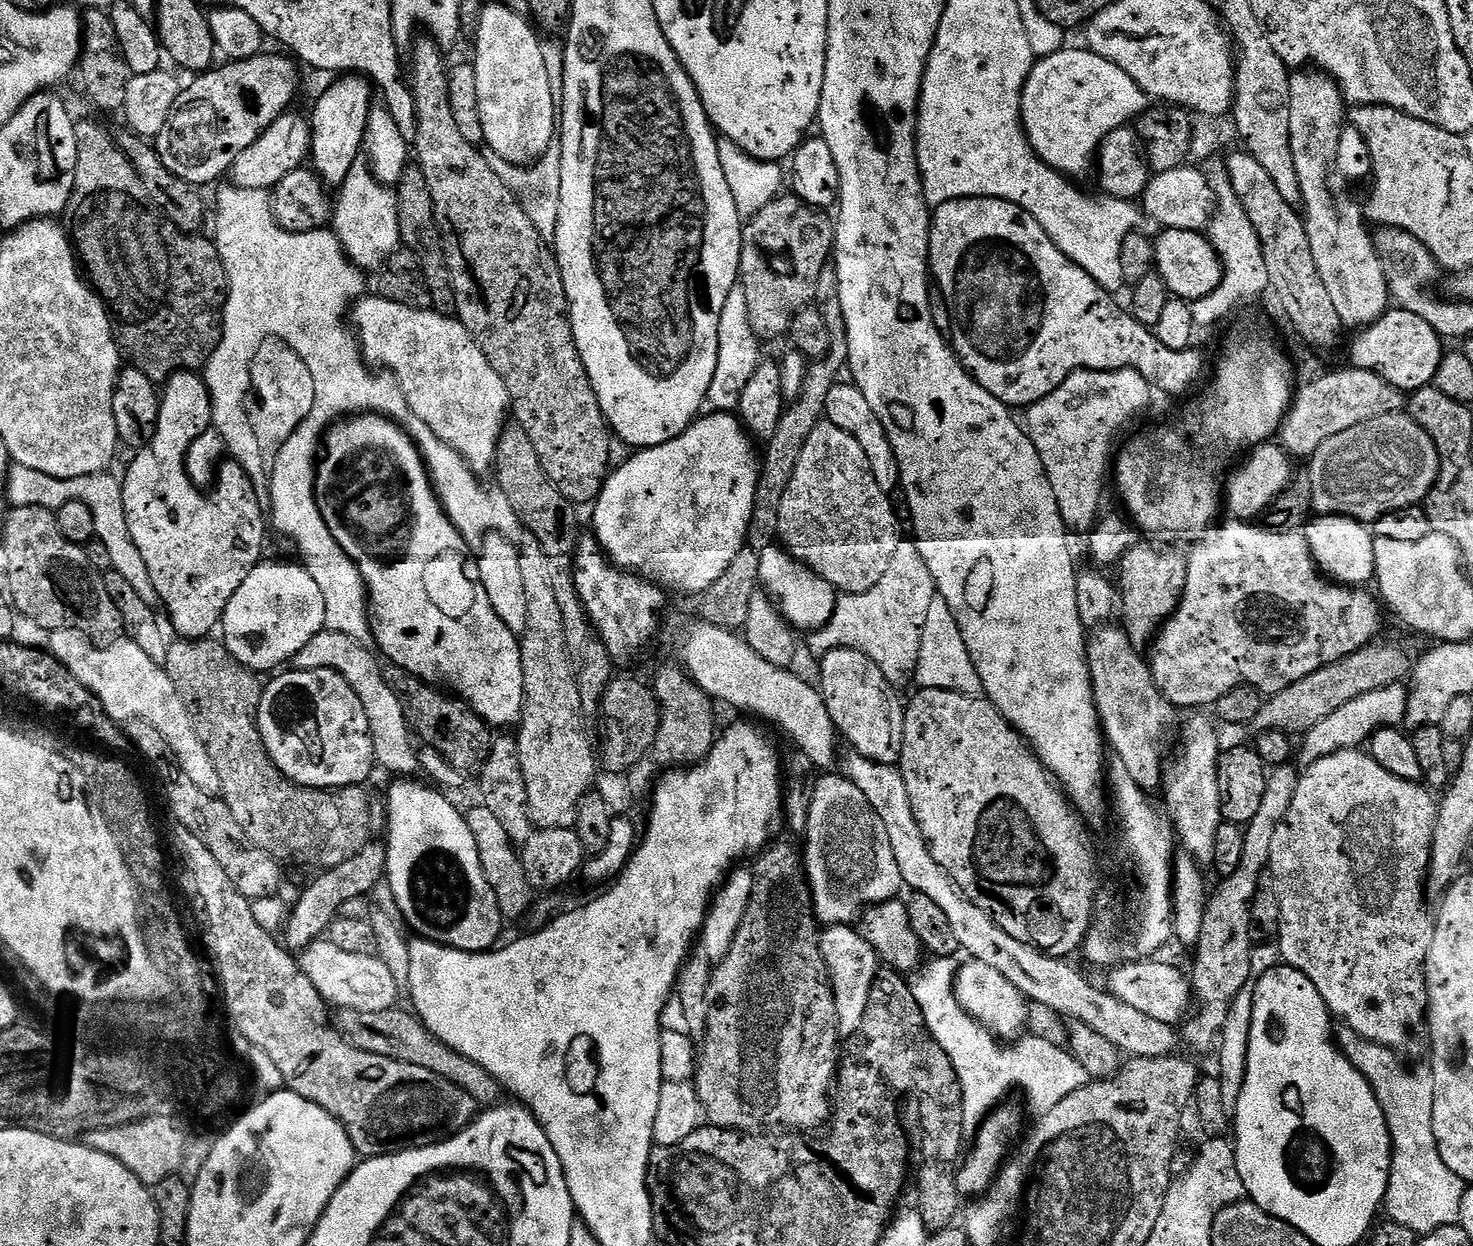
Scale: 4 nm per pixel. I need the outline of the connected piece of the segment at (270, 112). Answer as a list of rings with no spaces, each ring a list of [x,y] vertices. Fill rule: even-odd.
[[[261,54],[249,60],[234,60],[224,62],[220,69],[201,72],[189,84],[181,87],[178,98],[170,110],[168,126],[162,133],[162,140],[168,144],[155,145],[156,153],[162,158],[162,162],[178,178],[182,178],[188,184],[203,186],[212,184],[220,175],[227,173],[243,152],[265,130],[275,122],[278,117],[293,107],[292,99],[300,88],[300,72],[297,61],[291,55],[268,56]]]

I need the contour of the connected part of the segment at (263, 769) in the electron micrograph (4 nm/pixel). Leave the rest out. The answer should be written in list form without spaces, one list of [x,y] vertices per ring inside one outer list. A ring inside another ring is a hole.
[[[201,638],[190,640],[177,639],[169,643],[166,662],[162,665],[170,682],[178,690],[190,718],[194,722],[194,730],[198,738],[206,746],[210,758],[214,758],[214,770],[218,770],[221,795],[230,814],[234,814],[238,826],[246,830],[246,838],[254,842],[266,854],[270,854],[278,862],[293,860],[296,864],[305,864],[315,870],[327,870],[334,866],[342,866],[346,858],[354,858],[362,850],[362,846],[370,840],[371,806],[370,796],[360,786],[351,788],[304,788],[293,780],[285,780],[284,775],[276,769],[276,763],[270,758],[266,746],[260,737],[256,725],[256,715],[260,705],[262,680],[249,668],[243,668],[219,639]]]

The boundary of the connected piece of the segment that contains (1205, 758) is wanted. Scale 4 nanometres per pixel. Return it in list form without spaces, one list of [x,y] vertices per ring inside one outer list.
[[[1200,714],[1189,715],[1192,717],[1189,718],[1188,725],[1184,728],[1184,742],[1186,744],[1184,760],[1173,768],[1173,773],[1169,778],[1167,775],[1166,788],[1168,784],[1168,804],[1172,807],[1173,820],[1171,820],[1171,823],[1174,825],[1179,841],[1181,838],[1184,842],[1183,851],[1191,856],[1197,864],[1208,866],[1211,865],[1212,855],[1214,854],[1214,838],[1218,832],[1218,826],[1222,822],[1220,815],[1220,787],[1218,786],[1218,766],[1220,765],[1222,745],[1220,745],[1220,736],[1216,733],[1217,725],[1211,719],[1208,721],[1206,717],[1196,715]]]

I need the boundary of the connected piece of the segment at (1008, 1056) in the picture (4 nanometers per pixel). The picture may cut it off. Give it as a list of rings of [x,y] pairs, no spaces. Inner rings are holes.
[[[1029,1035],[1028,1040],[1017,1039],[1013,1048],[1004,1052],[1004,1060],[1010,1064],[1010,1080],[1012,1083],[1027,1090],[1026,1094],[1039,1115],[1044,1115],[1054,1106],[1062,1102],[1074,1090],[1090,1082],[1086,1070],[1068,1051],[1067,1047],[1058,1048],[1046,1039]],[[1020,1040],[1020,1041],[1019,1041]]]

